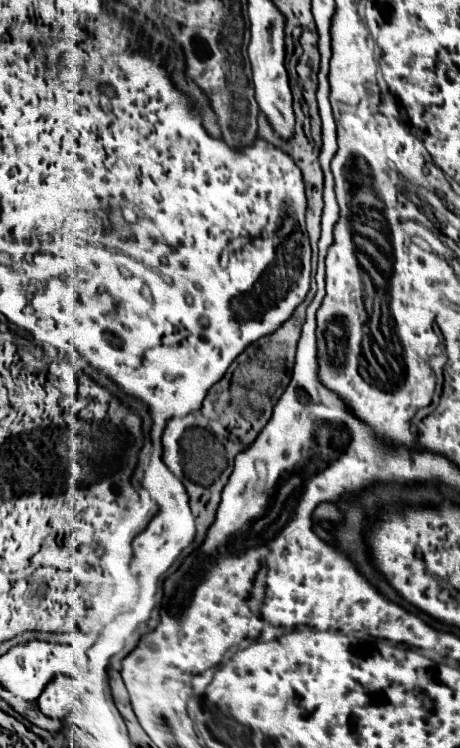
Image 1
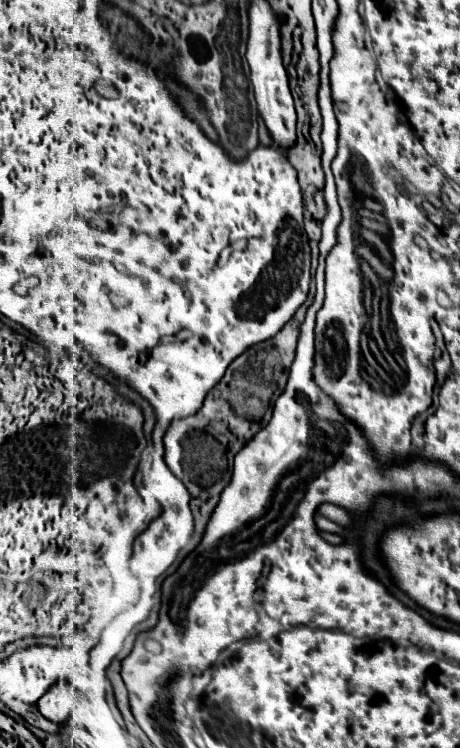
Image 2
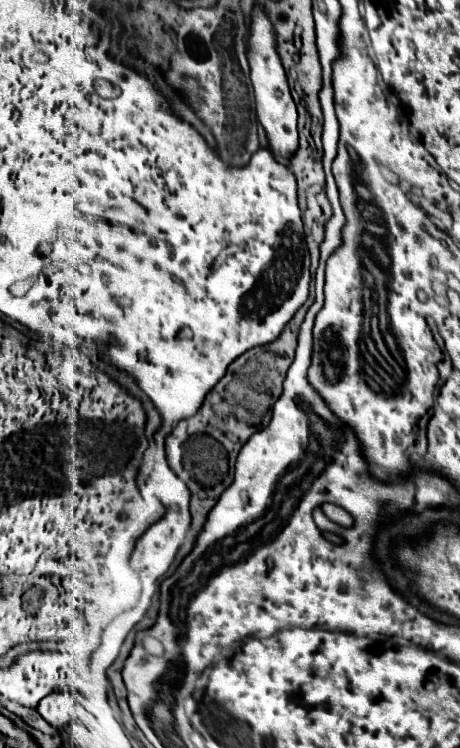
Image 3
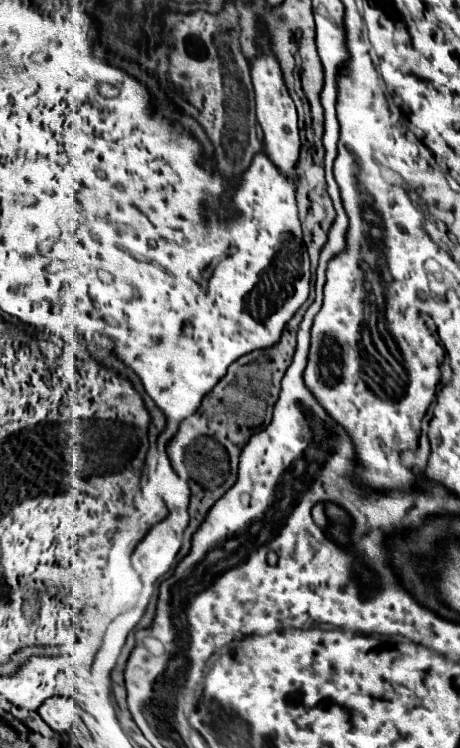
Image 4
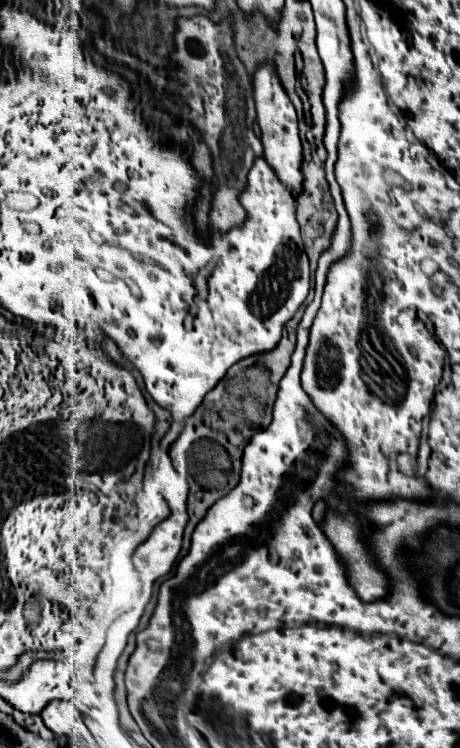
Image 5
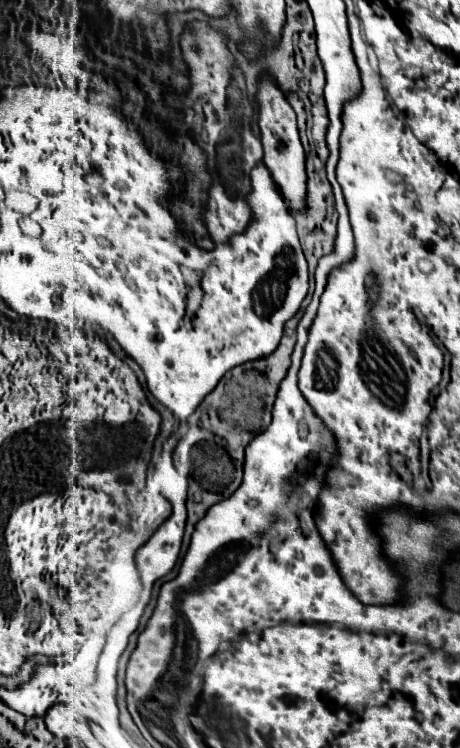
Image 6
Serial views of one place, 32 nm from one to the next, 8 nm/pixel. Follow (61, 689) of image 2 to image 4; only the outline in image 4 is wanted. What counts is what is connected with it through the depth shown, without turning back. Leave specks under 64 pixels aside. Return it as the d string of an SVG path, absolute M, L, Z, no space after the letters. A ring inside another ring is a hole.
M54 696L52 700L46 700L44 706L40 706L38 714L46 720L50 728L56 732L68 732L76 718L76 704L68 696Z

